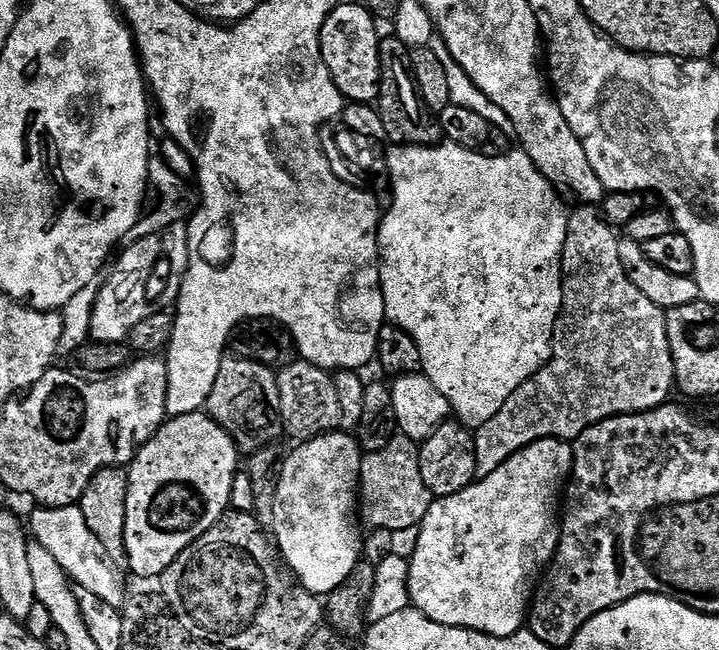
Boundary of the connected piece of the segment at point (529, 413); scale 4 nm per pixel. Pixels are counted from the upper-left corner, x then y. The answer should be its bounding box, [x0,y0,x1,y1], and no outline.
[475,206,676,477]

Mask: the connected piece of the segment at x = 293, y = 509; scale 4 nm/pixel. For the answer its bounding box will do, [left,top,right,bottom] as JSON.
[270,430,362,597]

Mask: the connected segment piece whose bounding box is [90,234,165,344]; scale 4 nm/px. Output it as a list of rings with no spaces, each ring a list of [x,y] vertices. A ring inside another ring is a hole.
[[[157,234],[147,236],[138,242],[128,244],[125,252],[119,253],[120,261],[116,265],[111,265],[110,271],[107,273],[102,290],[98,294],[98,300],[94,302],[94,316],[90,318],[90,330],[92,331],[91,339],[98,344],[122,344],[125,343],[130,334],[130,330],[134,330],[134,326],[138,326],[138,322],[142,322],[142,318],[146,318],[150,311],[148,305],[148,279],[152,276],[152,271],[156,268],[156,263],[164,256],[164,239],[163,235]]]

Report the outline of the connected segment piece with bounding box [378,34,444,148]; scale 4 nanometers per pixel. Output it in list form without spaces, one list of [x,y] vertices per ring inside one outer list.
[[[388,34],[380,41],[380,95],[378,111],[382,118],[382,126],[386,126],[386,140],[389,145],[422,146],[430,148],[433,144],[444,140],[444,131],[439,123],[424,124],[420,117],[422,101],[416,90],[416,82],[412,78],[412,54],[394,34]]]

